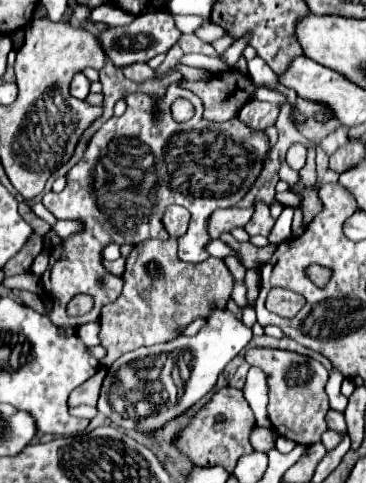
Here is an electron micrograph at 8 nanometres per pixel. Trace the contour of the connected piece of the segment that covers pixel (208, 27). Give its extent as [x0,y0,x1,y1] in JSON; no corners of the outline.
[194,21,226,43]

